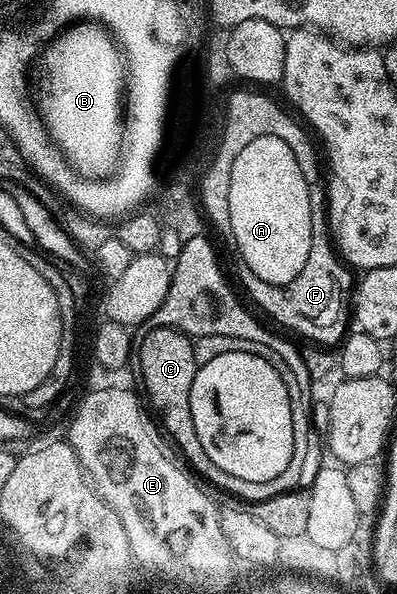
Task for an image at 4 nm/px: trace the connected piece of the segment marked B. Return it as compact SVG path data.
M77 27L77 31L69 31L53 51L49 51L49 59L45 59L45 83L41 87L41 95L35 101L39 108L39 114L45 120L45 128L49 131L49 138L53 140L69 166L77 172L78 175L84 175L86 179L103 179L113 174L119 163L119 156L123 151L123 96L127 91L127 64L123 58L123 52L115 42L113 37L107 37L102 30L96 27Z

